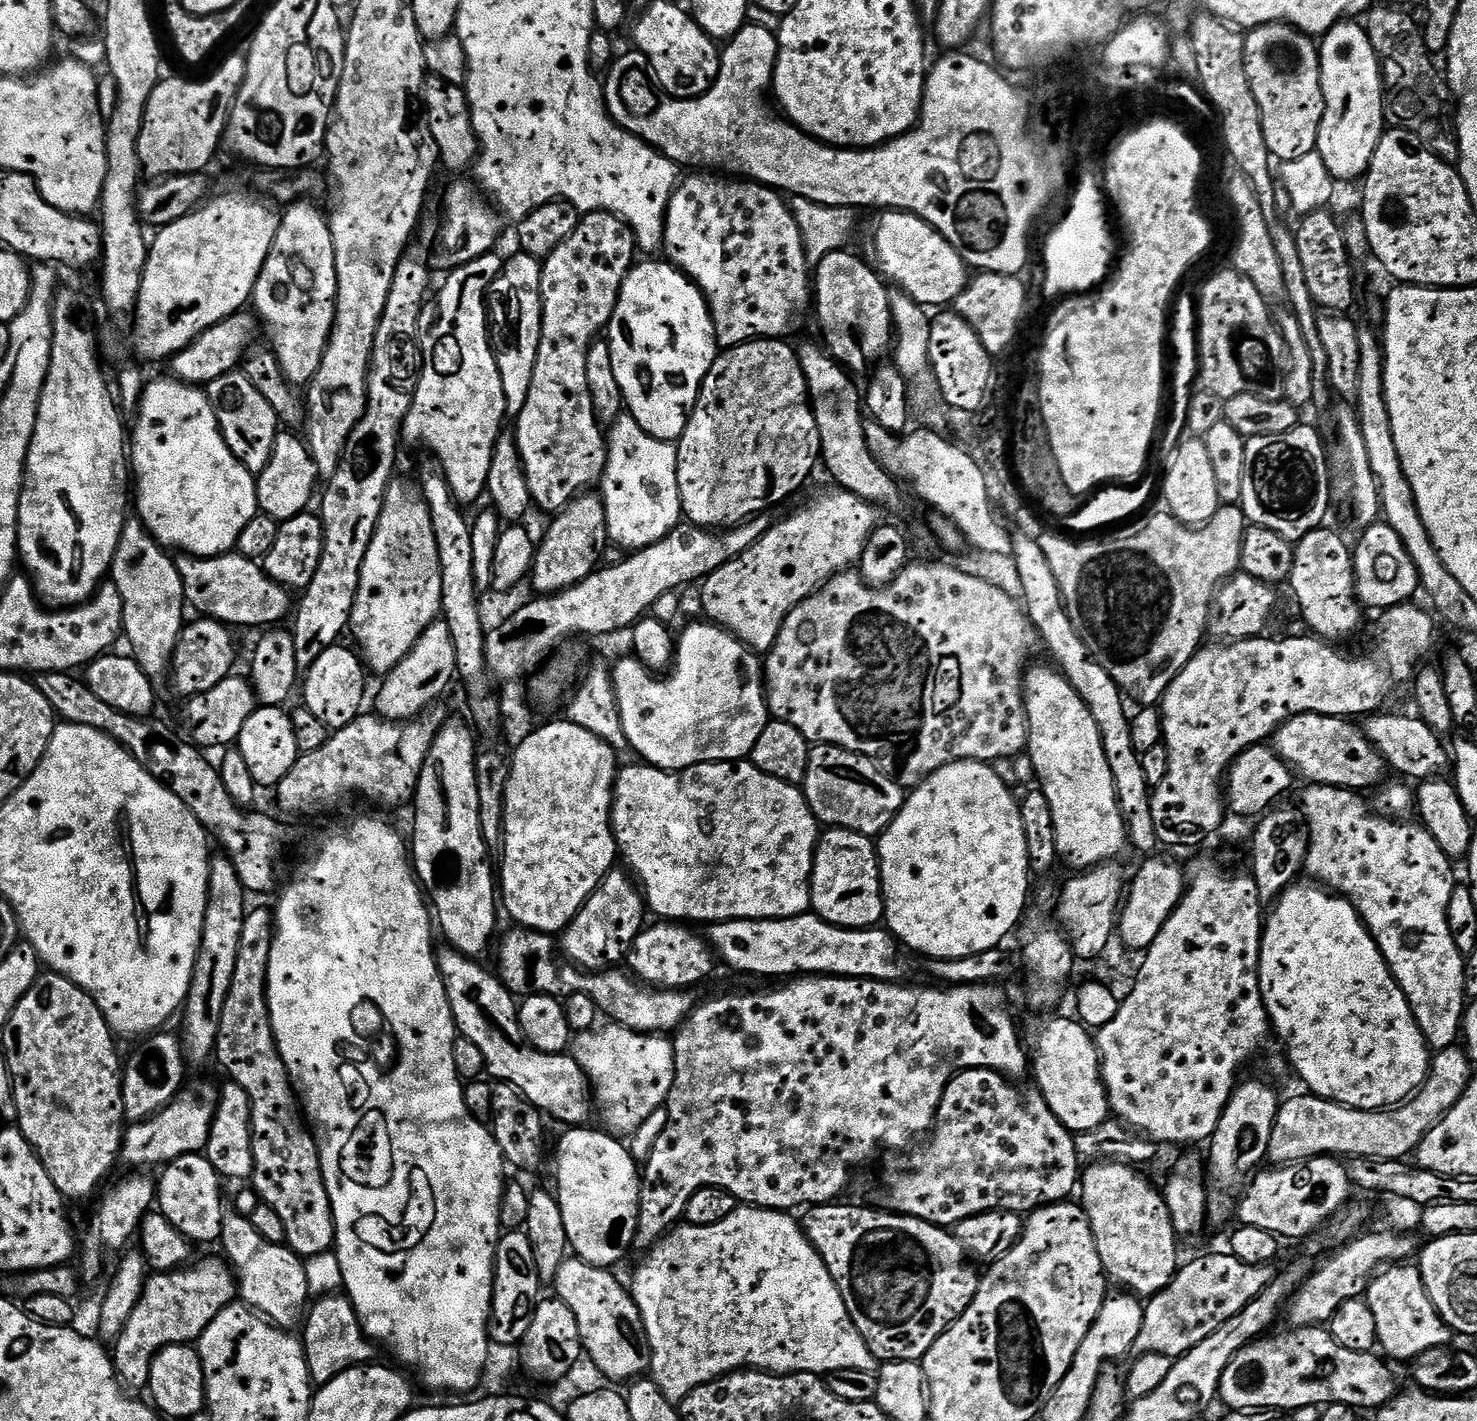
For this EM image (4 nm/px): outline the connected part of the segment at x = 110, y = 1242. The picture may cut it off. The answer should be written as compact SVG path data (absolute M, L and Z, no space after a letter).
M128 1174L125 1180L120 1180L100 1200L100 1213L88 1228L84 1240L78 1244L78 1272L85 1281L96 1280L104 1272L104 1259L111 1248L123 1249L128 1239L135 1237L140 1230L144 1217L153 1211L158 1200L158 1184L155 1179L147 1180L144 1174Z

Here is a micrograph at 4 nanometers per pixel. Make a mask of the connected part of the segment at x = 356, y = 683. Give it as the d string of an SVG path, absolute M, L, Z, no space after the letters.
M338 642L330 650L325 650L318 657L318 662L314 662L314 666L306 670L302 680L303 707L308 708L310 714L314 714L314 718L318 718L318 722L322 722L330 730L354 722L363 709L360 707L364 704L366 665L363 659L351 647L349 648L343 648L343 643Z

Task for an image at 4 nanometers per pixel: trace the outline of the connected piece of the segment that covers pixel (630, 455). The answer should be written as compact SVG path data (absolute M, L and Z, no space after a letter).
M627 414L619 416L607 429L606 443L608 461L604 467L604 474L600 478L598 492L604 501L609 541L615 547L617 544L620 548L628 548L624 550L639 550L666 538L670 530L674 530L682 523L676 444L671 440L659 440L646 434L646 430L642 430L642 426L638 426L638 422L634 422L634 418Z

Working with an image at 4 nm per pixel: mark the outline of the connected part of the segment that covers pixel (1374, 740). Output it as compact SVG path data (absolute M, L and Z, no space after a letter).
M1388 710L1373 714L1363 721L1362 724L1366 738L1373 746L1380 751L1385 765L1396 772L1401 772L1409 781L1423 782L1439 777L1440 772L1449 767L1450 752L1447 747L1442 745L1442 737L1426 722L1422 722L1420 717L1415 714L1409 716L1391 716Z

